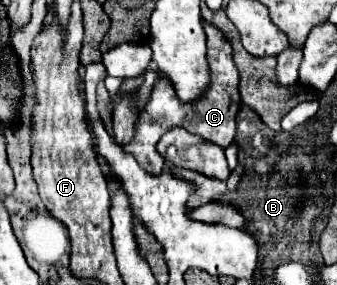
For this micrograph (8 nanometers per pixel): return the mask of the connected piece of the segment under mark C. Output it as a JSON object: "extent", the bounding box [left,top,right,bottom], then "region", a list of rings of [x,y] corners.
{"extent":[123,21,241,175],"region":[[[203,21],[203,29],[207,35],[207,61],[209,61],[211,83],[207,85],[205,93],[199,97],[201,101],[183,103],[177,97],[169,77],[161,75],[159,81],[153,85],[149,101],[137,113],[133,141],[123,145],[123,149],[127,153],[131,153],[135,157],[135,161],[151,175],[159,175],[163,171],[165,160],[159,155],[155,146],[157,141],[173,127],[183,127],[189,133],[199,135],[205,141],[211,141],[219,147],[229,147],[235,137],[235,115],[241,107],[241,97],[239,97],[239,89],[237,89],[239,87],[239,71],[233,61],[233,47],[209,21]]]}

